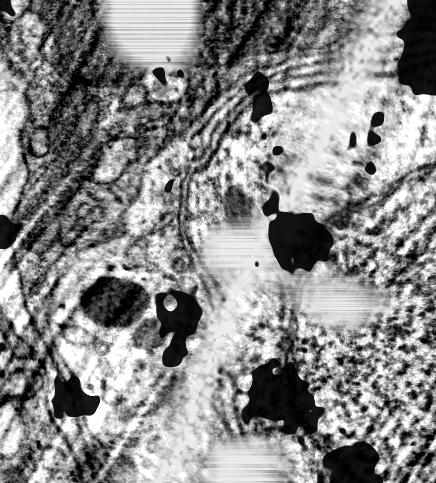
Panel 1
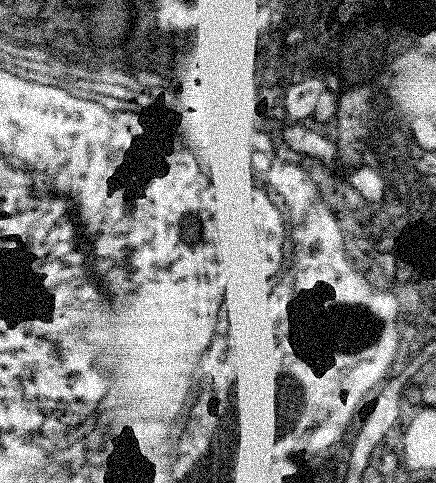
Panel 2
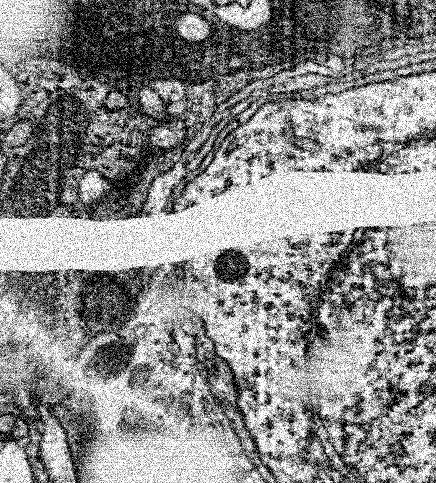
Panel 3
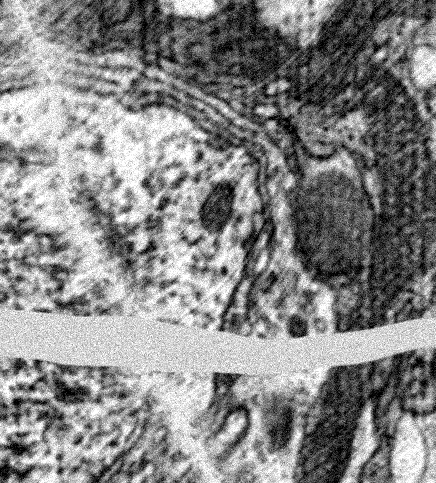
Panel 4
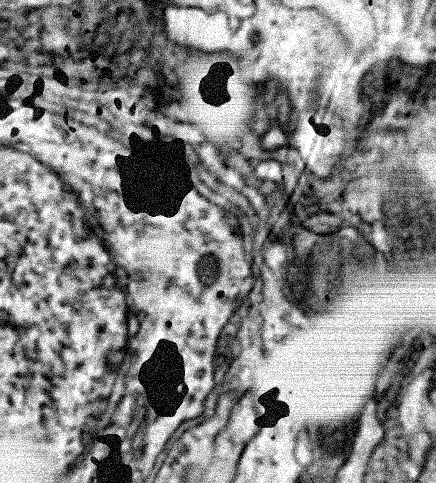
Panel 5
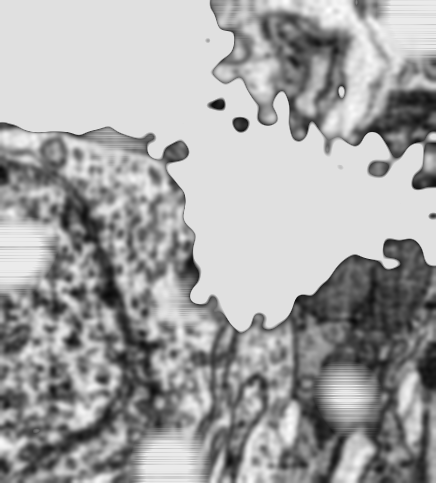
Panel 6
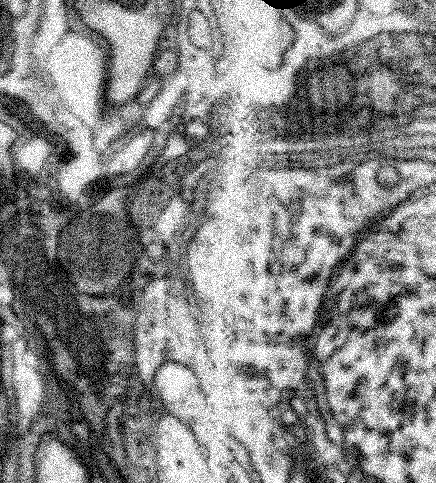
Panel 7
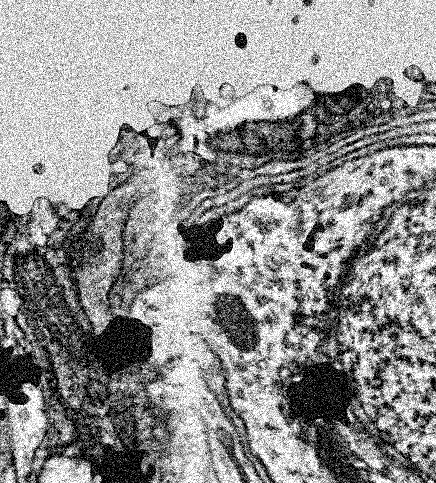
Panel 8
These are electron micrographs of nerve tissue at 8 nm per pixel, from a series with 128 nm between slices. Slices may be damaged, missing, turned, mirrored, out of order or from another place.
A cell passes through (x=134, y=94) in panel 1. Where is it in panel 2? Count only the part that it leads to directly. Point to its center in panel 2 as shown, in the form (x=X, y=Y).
(x=326, y=107)

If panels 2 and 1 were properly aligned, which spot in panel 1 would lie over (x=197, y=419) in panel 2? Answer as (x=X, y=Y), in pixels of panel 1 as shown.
(x=218, y=436)

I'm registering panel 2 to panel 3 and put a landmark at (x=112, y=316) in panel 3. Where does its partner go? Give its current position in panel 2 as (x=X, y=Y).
(x=355, y=291)

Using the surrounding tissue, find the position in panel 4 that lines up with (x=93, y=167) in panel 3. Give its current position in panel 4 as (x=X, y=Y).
(x=344, y=124)

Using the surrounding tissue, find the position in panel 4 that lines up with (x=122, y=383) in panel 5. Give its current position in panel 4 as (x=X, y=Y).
(x=143, y=410)

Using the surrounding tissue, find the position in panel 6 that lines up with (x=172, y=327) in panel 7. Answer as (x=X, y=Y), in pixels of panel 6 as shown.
(x=260, y=340)

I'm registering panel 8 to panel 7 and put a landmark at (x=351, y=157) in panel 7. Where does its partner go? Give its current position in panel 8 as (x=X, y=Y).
(x=355, y=145)

